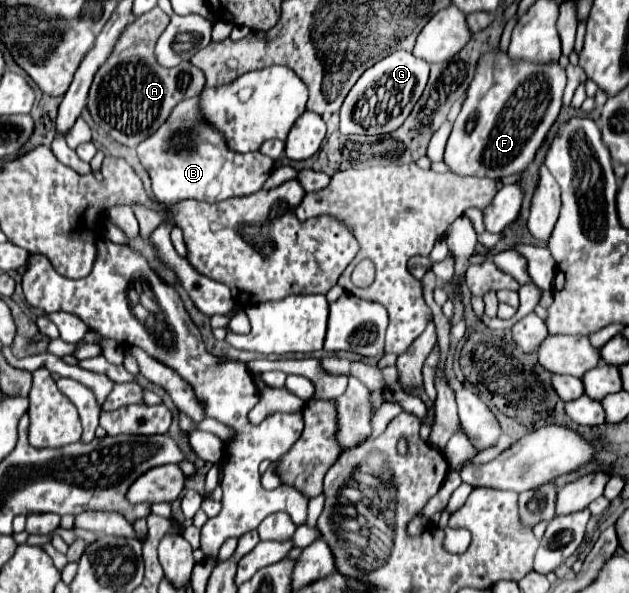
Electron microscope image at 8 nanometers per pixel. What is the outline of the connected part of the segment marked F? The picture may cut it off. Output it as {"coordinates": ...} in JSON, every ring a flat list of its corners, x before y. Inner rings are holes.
{"coordinates":[[498,50,484,54,448,138,444,164,458,176,494,180,526,168,560,114,564,86,566,72,558,64,534,66,528,62,510,62]]}

